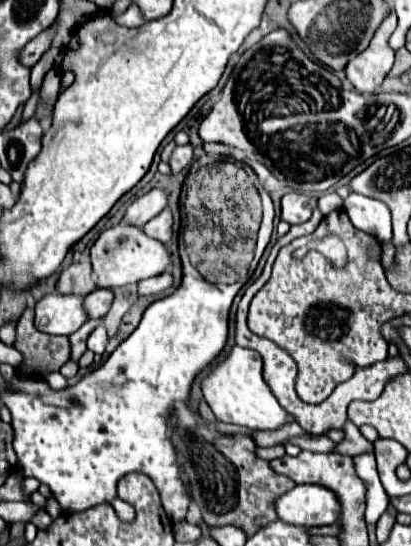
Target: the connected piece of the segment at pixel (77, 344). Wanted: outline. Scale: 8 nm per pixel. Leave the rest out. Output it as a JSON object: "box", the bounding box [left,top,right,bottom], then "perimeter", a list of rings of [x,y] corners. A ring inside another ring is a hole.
{"box":[69,320,101,362],"perimeter":[[[87,320],[75,334],[69,336],[69,342],[71,342],[71,360],[73,360],[73,362],[79,362],[79,358],[81,358],[83,352],[87,350],[85,340],[87,340],[87,336],[91,334],[91,330],[93,330],[97,324],[101,324],[101,320]]]}

